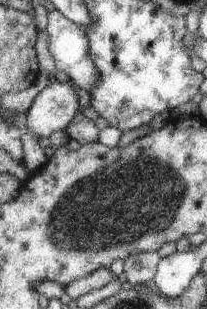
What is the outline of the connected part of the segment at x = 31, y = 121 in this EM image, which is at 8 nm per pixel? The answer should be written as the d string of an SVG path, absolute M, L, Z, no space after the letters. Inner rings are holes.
M56 80L35 97L26 111L22 127L40 140L55 132L63 132L79 109L79 97L73 82L59 83Z

